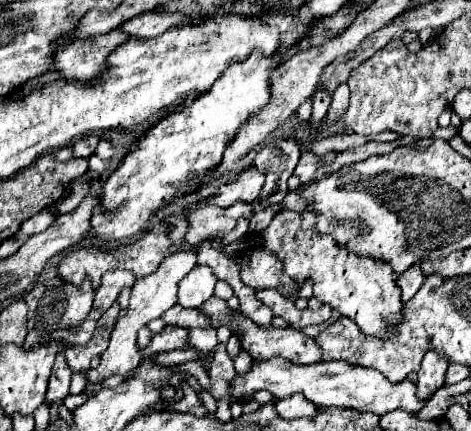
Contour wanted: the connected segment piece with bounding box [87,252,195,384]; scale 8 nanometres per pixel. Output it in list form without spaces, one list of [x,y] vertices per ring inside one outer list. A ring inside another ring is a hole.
[[[173,252],[171,256],[167,256],[163,260],[163,264],[157,268],[157,272],[137,280],[137,284],[133,286],[131,304],[127,308],[127,314],[123,318],[119,318],[119,322],[115,324],[115,328],[111,332],[111,344],[105,350],[105,354],[101,356],[99,368],[87,372],[87,380],[91,384],[101,384],[113,376],[123,376],[131,368],[135,368],[139,364],[139,360],[143,360],[139,346],[137,346],[137,332],[141,328],[147,328],[151,320],[159,318],[165,310],[169,310],[177,302],[177,284],[183,276],[187,276],[191,272],[193,266],[195,266],[195,252]]]

